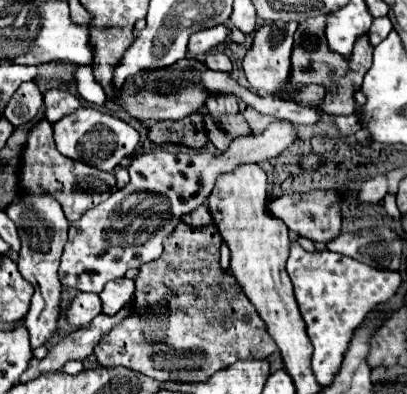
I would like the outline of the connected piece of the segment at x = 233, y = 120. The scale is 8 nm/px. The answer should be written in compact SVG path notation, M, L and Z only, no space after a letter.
M206 113L204 115L204 123L206 123L206 129L208 129L208 137L210 141L220 149L220 151L226 151L228 145L238 139L238 137L244 137L244 135L252 135L252 129L248 127L246 119L238 113L238 115L228 115L224 119L220 119L220 123L216 125L216 121Z

